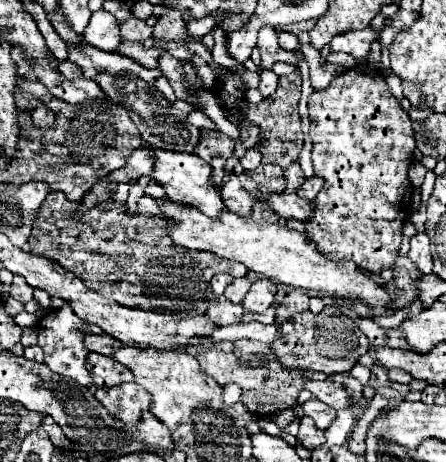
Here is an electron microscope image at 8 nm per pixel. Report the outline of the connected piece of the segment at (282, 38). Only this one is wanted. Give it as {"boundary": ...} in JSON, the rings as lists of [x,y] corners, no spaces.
{"boundary":[[[279,31],[279,45],[285,51],[295,51],[299,47],[299,39],[297,39],[297,35],[293,35],[289,31]]]}

